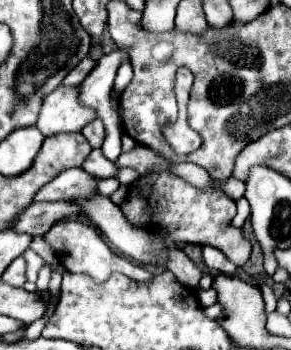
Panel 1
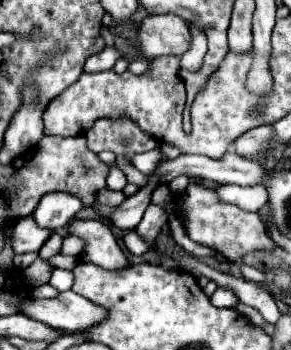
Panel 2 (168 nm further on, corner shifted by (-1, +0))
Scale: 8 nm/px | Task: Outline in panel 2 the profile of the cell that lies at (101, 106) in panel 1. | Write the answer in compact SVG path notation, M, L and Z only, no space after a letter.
M160 14L160 16L148 16L142 20L138 34L136 34L136 48L140 54L148 60L158 56L182 56L188 50L188 40L192 40L192 34L188 32L188 24L172 14Z

